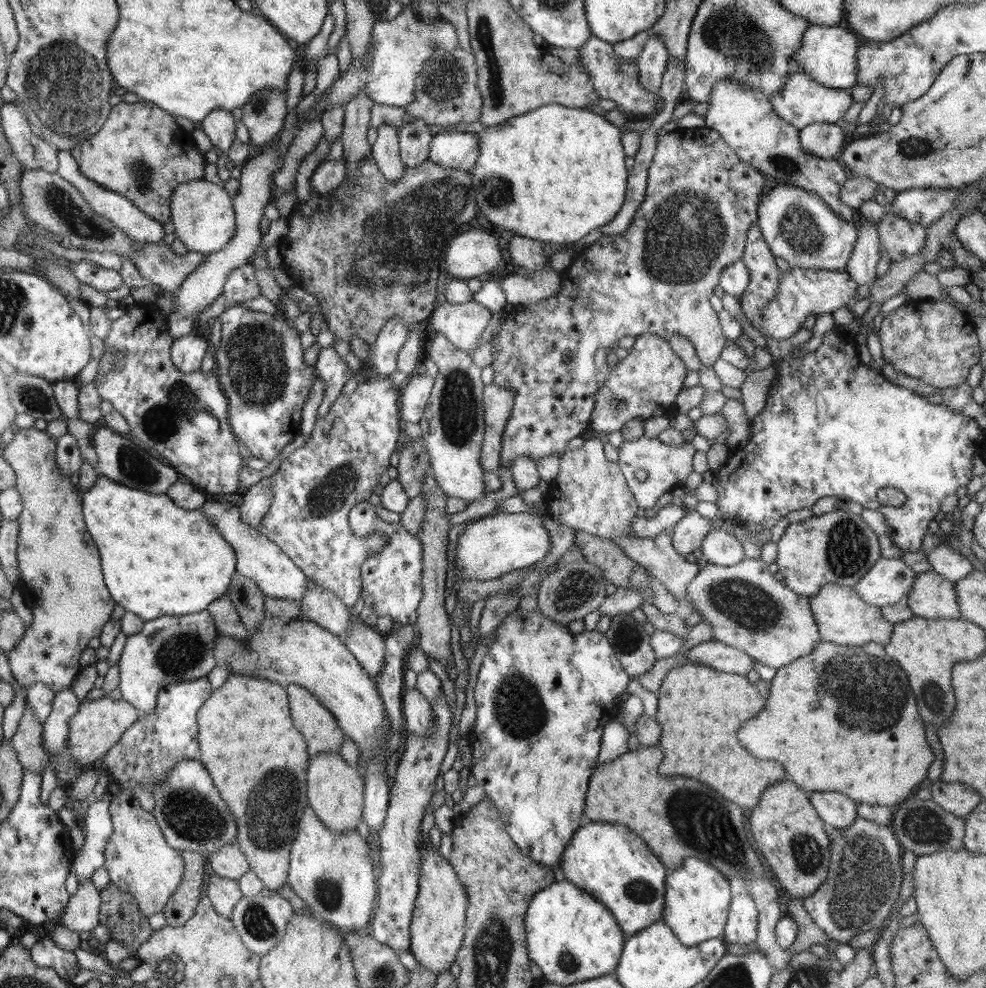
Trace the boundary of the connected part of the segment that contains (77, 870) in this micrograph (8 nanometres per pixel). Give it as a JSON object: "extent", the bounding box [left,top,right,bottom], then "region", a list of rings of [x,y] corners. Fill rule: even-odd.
{"extent":[71,787,114,884],"region":[[[110,787],[100,800],[96,799],[88,806],[87,815],[84,817],[85,843],[80,850],[75,851],[71,866],[79,884],[91,880],[94,870],[104,866],[104,849],[113,833],[109,814],[113,791],[114,788]]]}

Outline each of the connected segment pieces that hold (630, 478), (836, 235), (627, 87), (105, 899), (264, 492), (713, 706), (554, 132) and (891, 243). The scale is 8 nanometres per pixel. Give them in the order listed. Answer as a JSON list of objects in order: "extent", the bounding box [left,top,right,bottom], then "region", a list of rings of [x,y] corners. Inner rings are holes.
[{"extent":[616,435,696,512],"region":[[[642,435],[635,440],[624,439],[619,446],[619,460],[616,464],[634,494],[639,508],[652,512],[660,496],[665,492],[671,492],[676,487],[684,486],[686,478],[694,473],[692,459],[696,451],[690,441],[686,441],[680,446],[672,446],[661,440]],[[642,472],[646,474],[646,478],[640,480],[638,476],[644,476]]]},{"extent":[757,183,858,270],"region":[[[784,183],[771,189],[766,196],[762,196],[757,210],[758,226],[762,231],[762,237],[770,247],[774,257],[784,259],[790,267],[816,270],[845,270],[852,256],[854,244],[858,239],[858,226],[856,220],[850,222],[840,219],[828,204],[824,203],[820,196],[807,190],[794,188]]]},{"extent":[577,35,661,119],"region":[[[592,35],[577,49],[579,50],[579,62],[585,66],[589,79],[600,99],[614,101],[617,106],[615,109],[622,112],[629,119],[651,118],[658,111],[657,104],[661,100],[658,100],[656,93],[643,87],[637,63],[621,61],[613,51],[613,44],[604,42],[604,40]]]},{"extent":[99,882,153,957],"region":[[[111,882],[101,891],[101,907],[99,908],[99,924],[110,927],[111,938],[122,943],[137,957],[137,951],[150,938],[153,929],[148,917],[143,915],[136,899],[128,892],[121,891]]]},{"extent":[239,477,272,528],"region":[[[271,477],[262,478],[243,496],[242,505],[239,506],[241,519],[246,524],[252,525],[252,528],[256,528],[268,512],[272,499]]]},{"extent":[655,661,786,808],"region":[[[688,661],[666,674],[657,700],[655,721],[662,726],[660,750],[664,754],[658,770],[660,774],[700,780],[726,800],[746,808],[754,808],[758,804],[760,794],[768,784],[786,780],[782,766],[758,762],[736,740],[736,728],[740,728],[744,720],[755,717],[766,706],[766,700],[748,678]]]},{"extent":[469,104,629,247],"region":[[[547,104],[520,116],[513,116],[506,123],[484,128],[479,135],[480,154],[475,165],[469,169],[472,187],[476,186],[476,207],[480,211],[480,221],[488,221],[494,231],[503,235],[517,235],[542,242],[553,242],[563,247],[572,246],[576,241],[590,234],[592,230],[601,229],[620,211],[626,200],[629,170],[625,164],[626,154],[620,140],[620,129],[607,121],[604,116],[592,112],[590,108],[568,108],[564,105]]]},{"extent":[877,212,926,262],"region":[[[892,212],[880,220],[877,232],[881,247],[892,262],[911,259],[926,248],[926,228],[910,224],[904,217]]]}]

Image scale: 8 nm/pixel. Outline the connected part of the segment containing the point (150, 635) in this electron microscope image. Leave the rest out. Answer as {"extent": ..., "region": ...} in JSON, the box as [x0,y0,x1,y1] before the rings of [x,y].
{"extent":[118,610,219,714],"region":[[[207,610],[145,621],[140,632],[126,637],[118,661],[122,699],[141,714],[152,714],[158,704],[160,686],[205,679],[216,666],[213,650],[219,634],[213,616]]]}

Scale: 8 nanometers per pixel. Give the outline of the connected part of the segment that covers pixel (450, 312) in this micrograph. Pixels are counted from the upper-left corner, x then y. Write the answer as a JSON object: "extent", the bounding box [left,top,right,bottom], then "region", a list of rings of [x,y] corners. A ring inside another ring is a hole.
{"extent":[424,299,492,355],"region":[[[471,299],[465,303],[438,304],[424,324],[429,335],[442,334],[456,348],[472,355],[492,313]]]}

